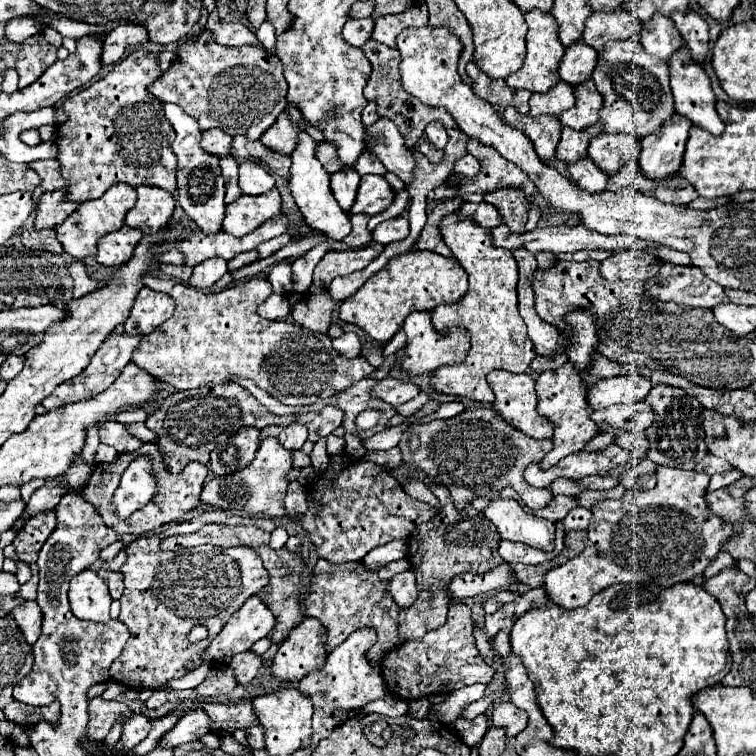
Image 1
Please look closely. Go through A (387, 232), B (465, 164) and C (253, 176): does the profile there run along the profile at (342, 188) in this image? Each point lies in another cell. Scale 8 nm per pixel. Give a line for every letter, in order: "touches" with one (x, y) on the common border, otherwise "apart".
A: apart
B: apart
C: apart

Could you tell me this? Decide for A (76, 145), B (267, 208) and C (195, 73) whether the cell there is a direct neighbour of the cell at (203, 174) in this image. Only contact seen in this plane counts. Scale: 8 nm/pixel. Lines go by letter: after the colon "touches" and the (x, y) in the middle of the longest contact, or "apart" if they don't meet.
A: touches (171, 146)
B: touches (224, 216)
C: touches (185, 113)

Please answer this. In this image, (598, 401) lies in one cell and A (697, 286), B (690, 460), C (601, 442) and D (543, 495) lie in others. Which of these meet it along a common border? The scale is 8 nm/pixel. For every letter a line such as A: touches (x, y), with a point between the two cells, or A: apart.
A: apart
B: touches (649, 392)
C: apart
D: apart

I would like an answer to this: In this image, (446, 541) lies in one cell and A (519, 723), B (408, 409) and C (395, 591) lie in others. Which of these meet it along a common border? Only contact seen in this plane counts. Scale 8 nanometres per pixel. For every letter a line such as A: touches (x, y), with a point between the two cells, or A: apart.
A: apart
B: apart
C: touches (417, 590)

